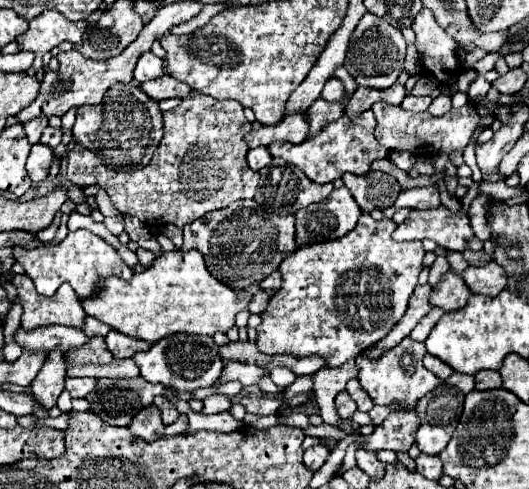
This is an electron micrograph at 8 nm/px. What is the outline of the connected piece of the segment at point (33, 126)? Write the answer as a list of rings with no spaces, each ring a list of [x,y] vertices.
[[[38,117],[38,119],[32,119],[28,123],[24,123],[24,131],[26,131],[26,137],[28,141],[34,145],[40,141],[40,135],[42,131],[48,127],[48,119],[46,117]]]

